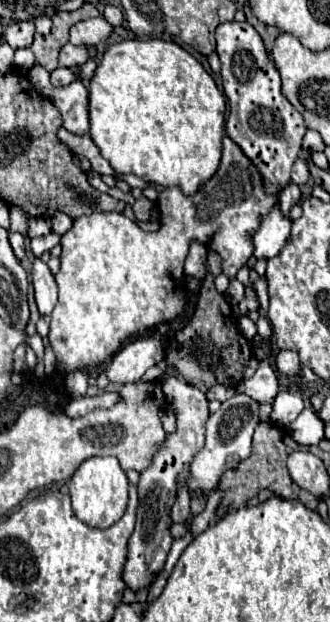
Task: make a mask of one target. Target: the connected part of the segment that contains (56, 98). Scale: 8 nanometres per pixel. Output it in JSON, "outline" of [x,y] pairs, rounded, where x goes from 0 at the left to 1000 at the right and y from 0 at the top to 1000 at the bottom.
{"outline":[[[103,105],[85,121],[115,150],[176,172],[188,204],[224,217],[267,217],[267,143],[248,137],[248,130],[224,130],[206,140],[164,140],[145,114],[127,105]]]}

